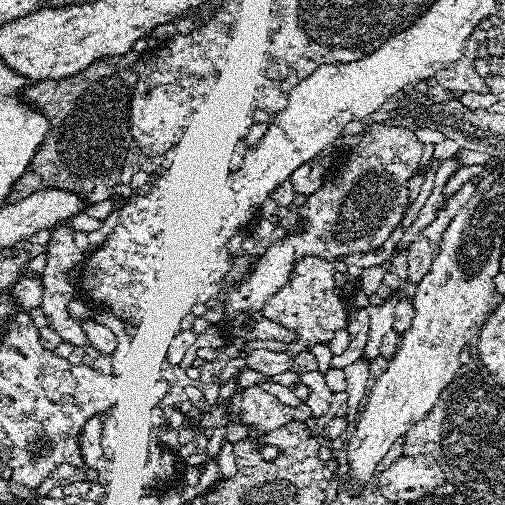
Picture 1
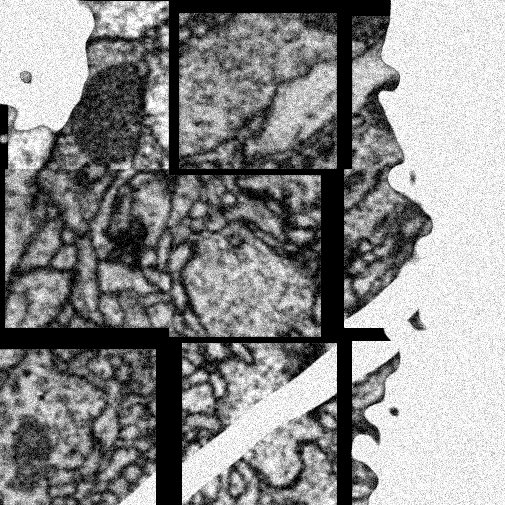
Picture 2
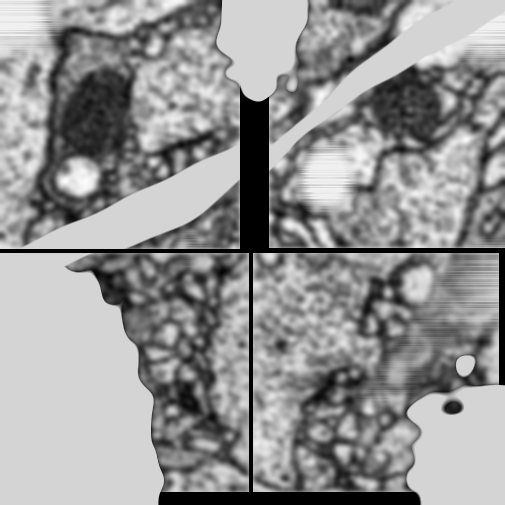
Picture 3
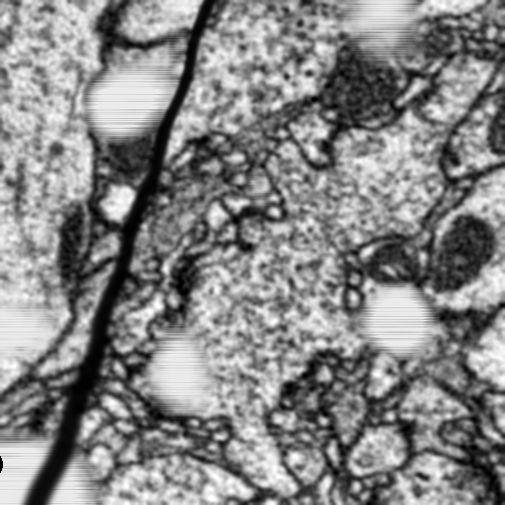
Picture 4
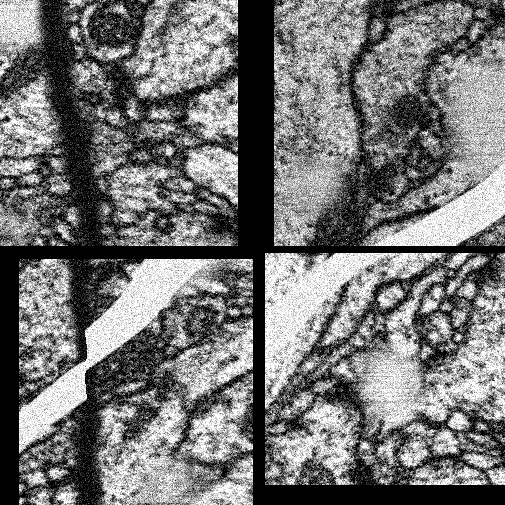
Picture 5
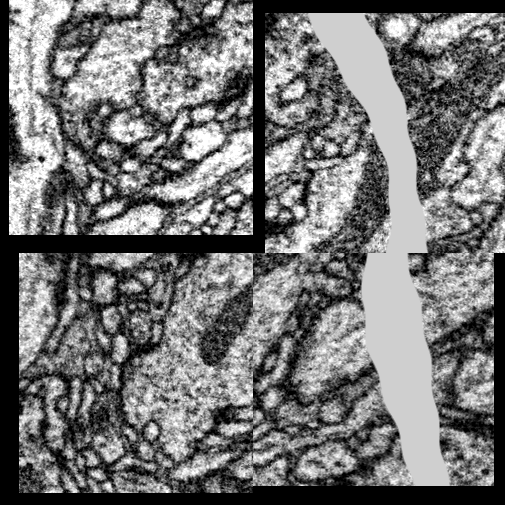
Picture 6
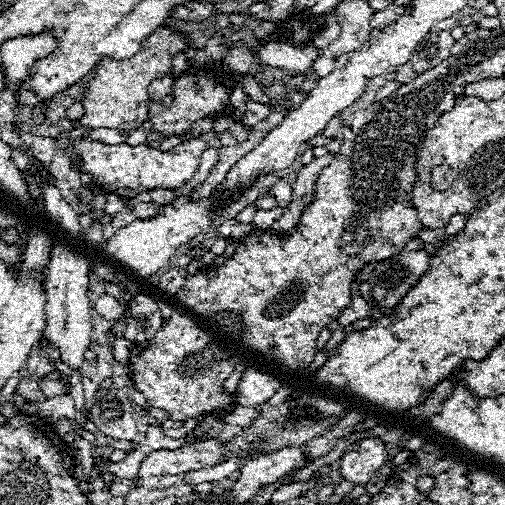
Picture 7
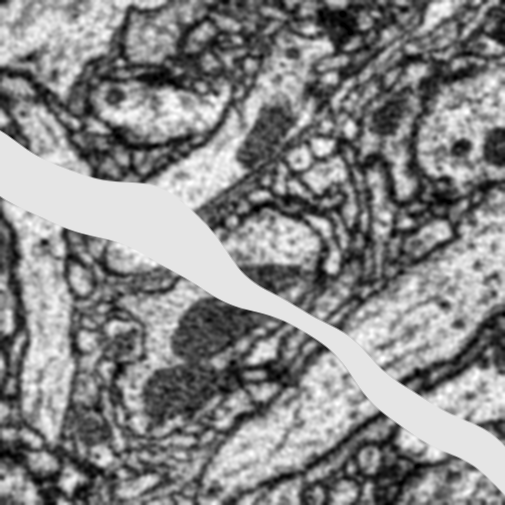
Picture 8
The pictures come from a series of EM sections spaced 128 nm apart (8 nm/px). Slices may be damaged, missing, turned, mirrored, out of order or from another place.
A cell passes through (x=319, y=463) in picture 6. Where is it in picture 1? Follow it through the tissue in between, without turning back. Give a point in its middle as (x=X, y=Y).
(x=479, y=441)

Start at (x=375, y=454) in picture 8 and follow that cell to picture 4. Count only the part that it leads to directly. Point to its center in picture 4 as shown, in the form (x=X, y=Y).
(x=386, y=373)

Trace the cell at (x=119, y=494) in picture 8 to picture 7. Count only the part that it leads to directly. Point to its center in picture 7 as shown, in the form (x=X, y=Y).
(x=206, y=453)

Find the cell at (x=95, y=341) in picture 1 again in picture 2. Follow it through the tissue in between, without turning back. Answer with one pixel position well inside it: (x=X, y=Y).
(x=113, y=312)

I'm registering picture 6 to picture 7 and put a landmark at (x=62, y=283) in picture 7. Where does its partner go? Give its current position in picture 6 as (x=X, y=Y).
(x=63, y=295)

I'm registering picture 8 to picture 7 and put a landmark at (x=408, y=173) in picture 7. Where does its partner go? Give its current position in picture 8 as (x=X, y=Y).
(x=425, y=142)

